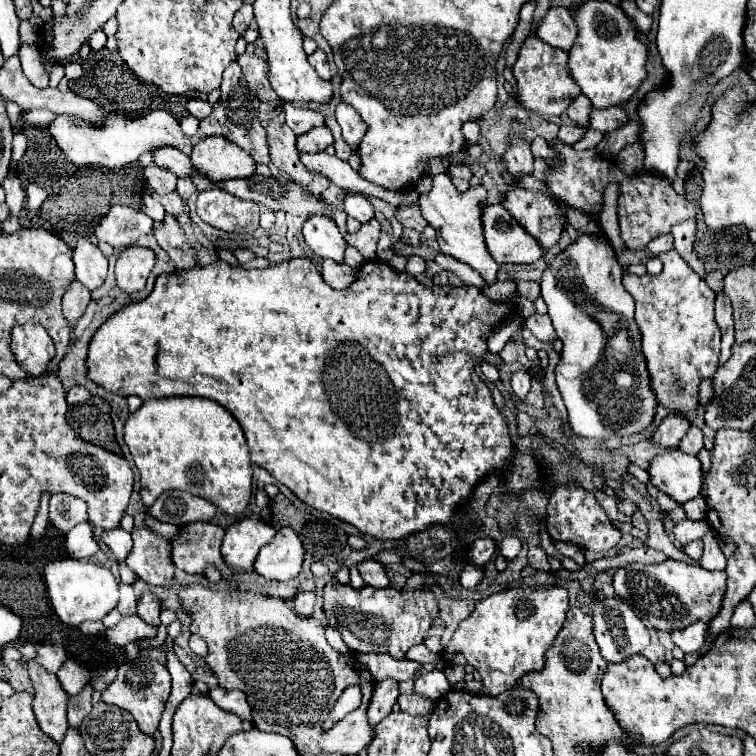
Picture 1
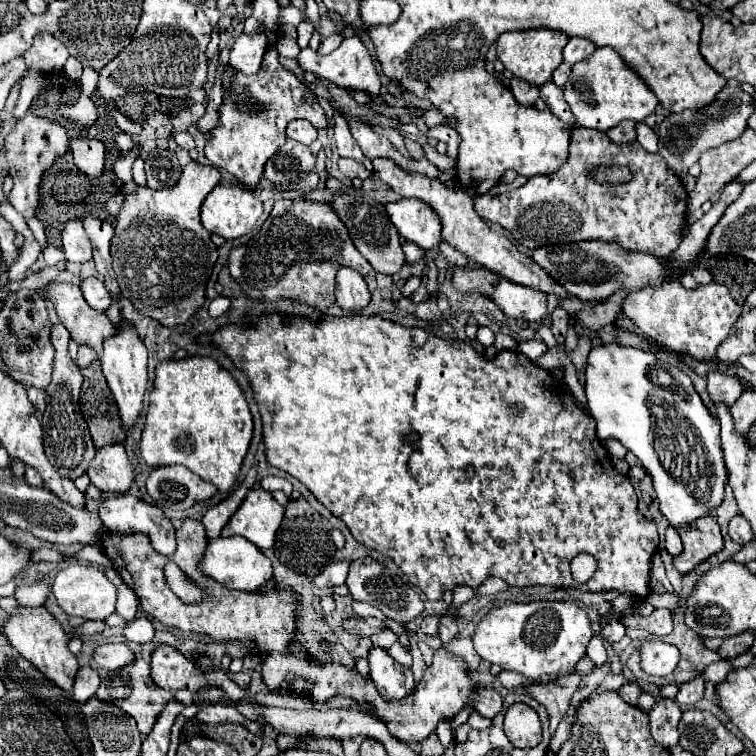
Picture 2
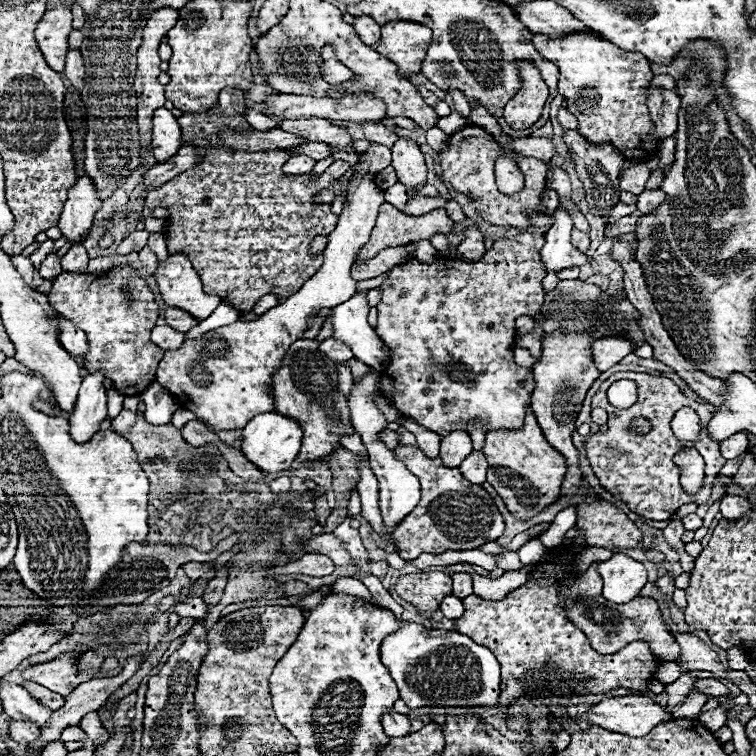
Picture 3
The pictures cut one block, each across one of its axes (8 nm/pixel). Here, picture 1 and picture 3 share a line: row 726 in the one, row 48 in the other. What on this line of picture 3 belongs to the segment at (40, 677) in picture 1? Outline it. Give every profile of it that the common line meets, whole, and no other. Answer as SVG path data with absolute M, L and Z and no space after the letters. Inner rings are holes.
M64 4L46 10L36 26L36 42L56 72L64 70L64 58L68 52L68 34L72 32L72 10Z

